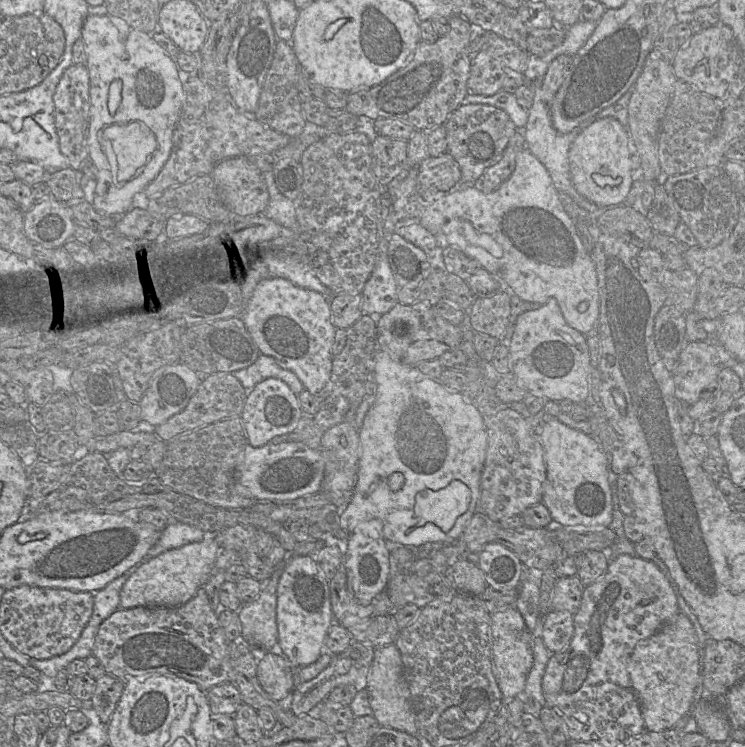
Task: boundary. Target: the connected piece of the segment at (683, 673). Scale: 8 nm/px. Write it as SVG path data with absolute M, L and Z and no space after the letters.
M675 593L681 611L658 632L639 641L628 660L627 672L636 694L646 730L672 729L689 711L698 686L700 660L704 660L707 636L696 616L679 593Z

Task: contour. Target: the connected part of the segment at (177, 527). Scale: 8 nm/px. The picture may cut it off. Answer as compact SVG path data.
M174 521L163 530L158 541L143 558L143 562L167 550L179 548L192 542L199 542L203 539L204 534L204 531L195 526Z

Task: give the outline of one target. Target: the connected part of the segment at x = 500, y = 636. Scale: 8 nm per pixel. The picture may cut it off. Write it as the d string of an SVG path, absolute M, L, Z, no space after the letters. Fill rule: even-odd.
M515 607L491 615L492 660L503 700L518 697L525 689L528 673L533 665L533 637Z

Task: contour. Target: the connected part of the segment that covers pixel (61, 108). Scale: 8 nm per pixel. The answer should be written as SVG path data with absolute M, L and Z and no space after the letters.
M72 64L63 73L53 96L56 131L60 151L75 170L89 157L88 127L90 111L90 81L86 65Z

